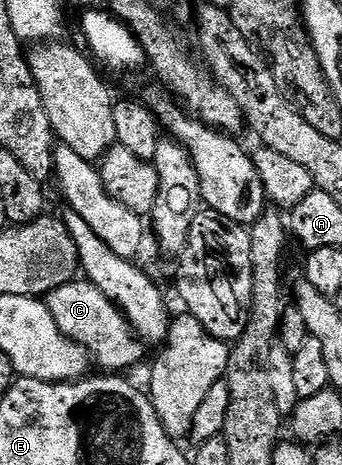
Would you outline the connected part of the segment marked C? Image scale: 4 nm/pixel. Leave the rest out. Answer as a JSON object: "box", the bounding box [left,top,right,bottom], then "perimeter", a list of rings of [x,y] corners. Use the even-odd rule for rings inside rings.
{"box":[45,281,144,373],"perimeter":[[[85,281],[65,283],[60,289],[51,291],[45,296],[46,307],[55,318],[60,333],[86,351],[89,358],[99,363],[106,373],[126,373],[129,367],[134,367],[142,359],[144,344],[134,333],[126,316],[114,304],[104,297],[98,289]]]}

